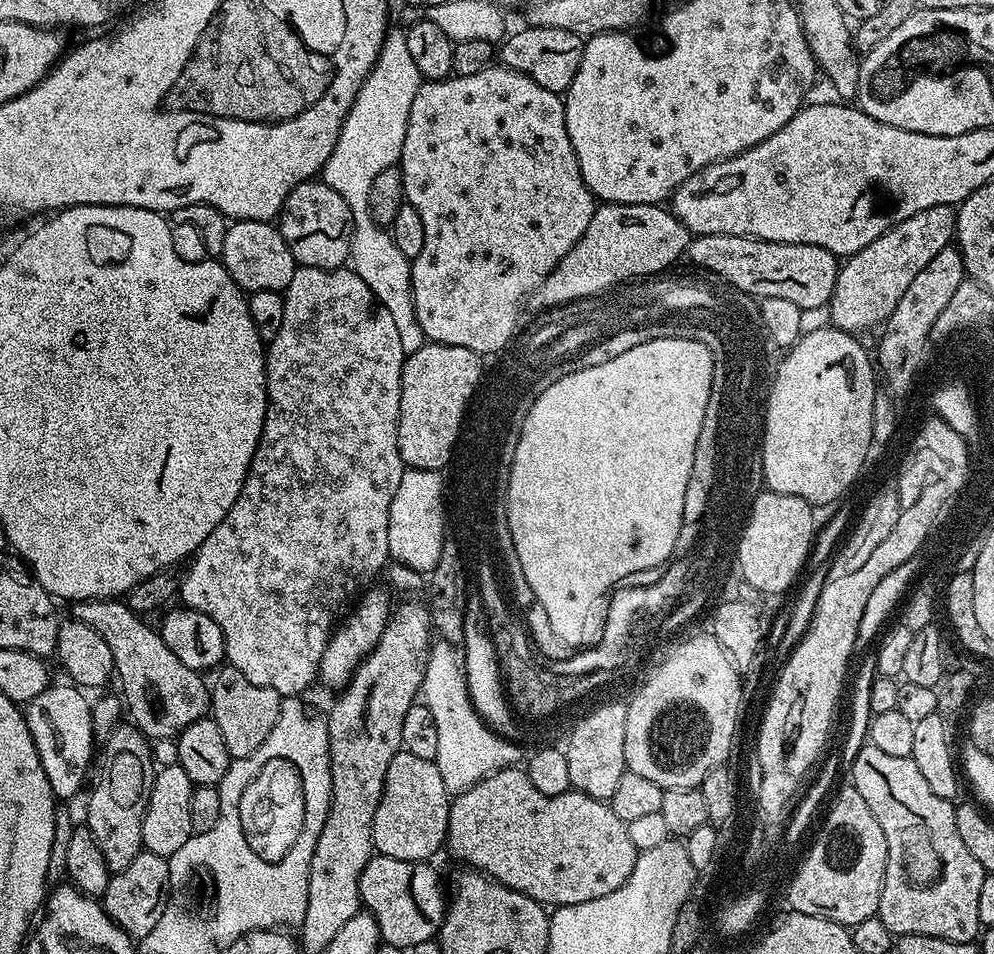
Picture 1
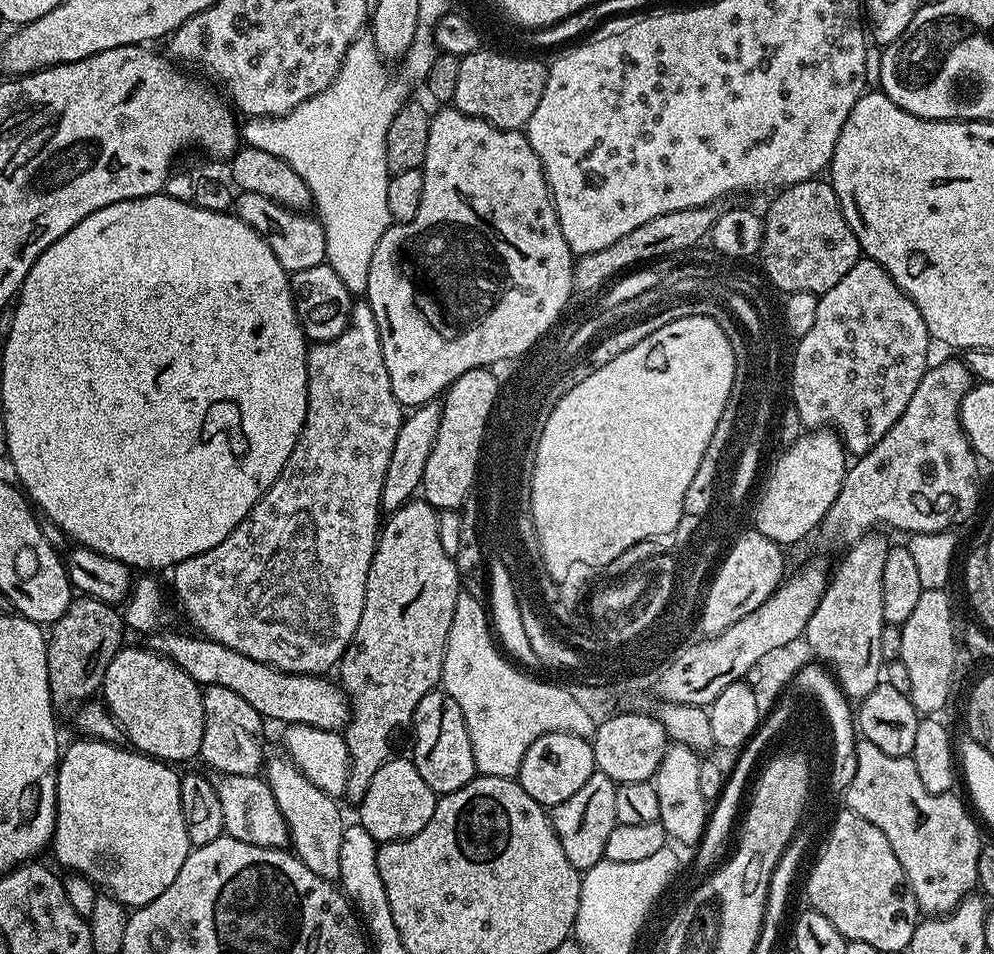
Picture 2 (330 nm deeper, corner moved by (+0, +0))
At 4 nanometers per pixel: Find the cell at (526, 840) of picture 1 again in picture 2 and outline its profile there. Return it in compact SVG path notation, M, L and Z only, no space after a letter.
M597 770L592 773L586 786L578 790L578 794L573 794L570 798L566 798L566 802L557 804L551 809L552 825L558 834L558 842L562 842L566 858L570 858L572 865L578 869L586 870L604 859L606 838L610 838L610 830L614 830L617 826L614 814L616 785L616 781Z

